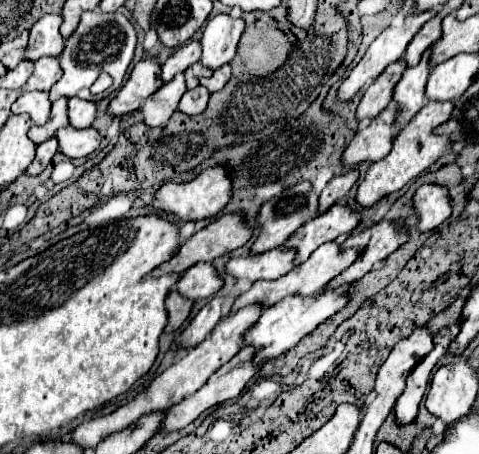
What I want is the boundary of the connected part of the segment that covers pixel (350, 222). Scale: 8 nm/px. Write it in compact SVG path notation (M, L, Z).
M338 203L332 205L326 213L302 225L298 231L294 231L282 247L296 251L294 263L298 265L304 263L314 249L318 249L328 241L334 241L338 235L350 233L358 223L360 223L360 215L350 207L346 207L344 203Z

